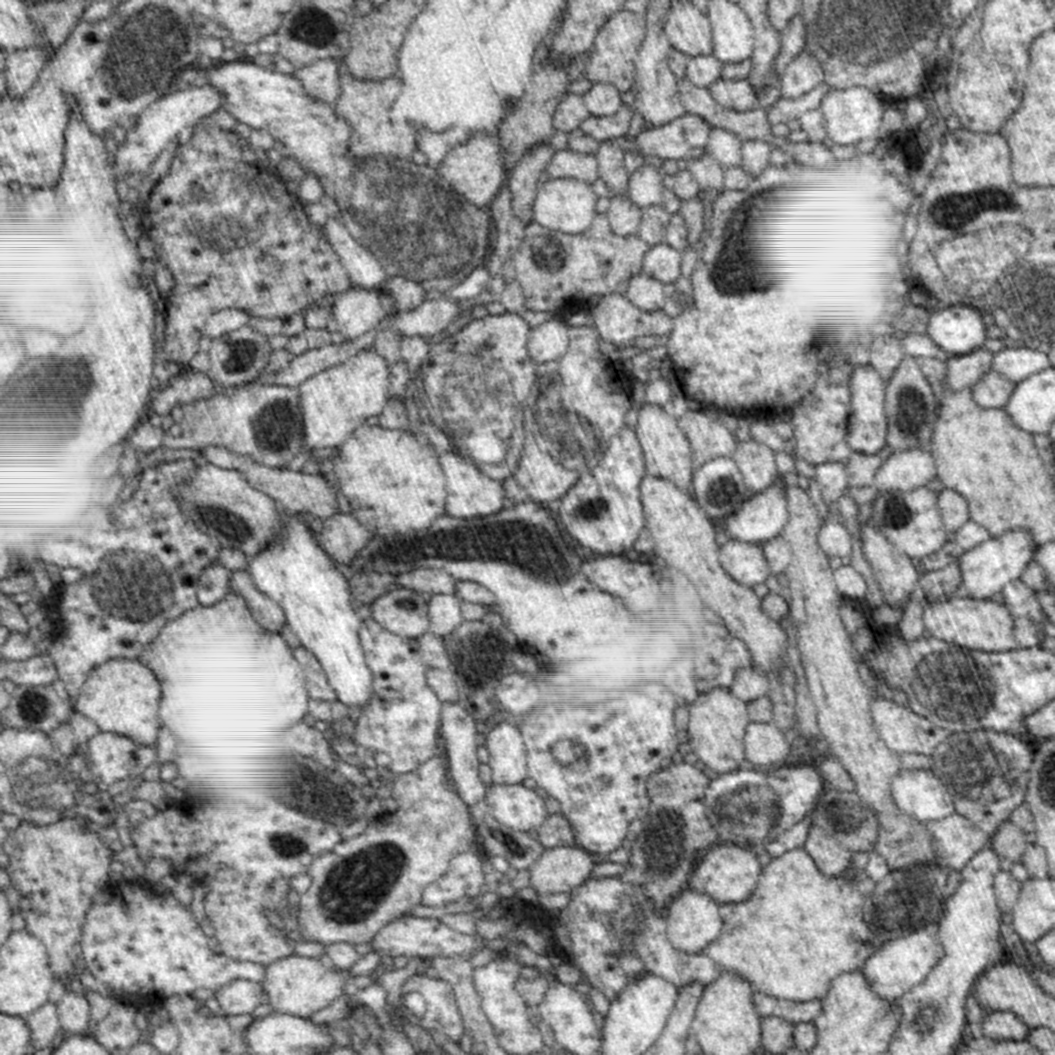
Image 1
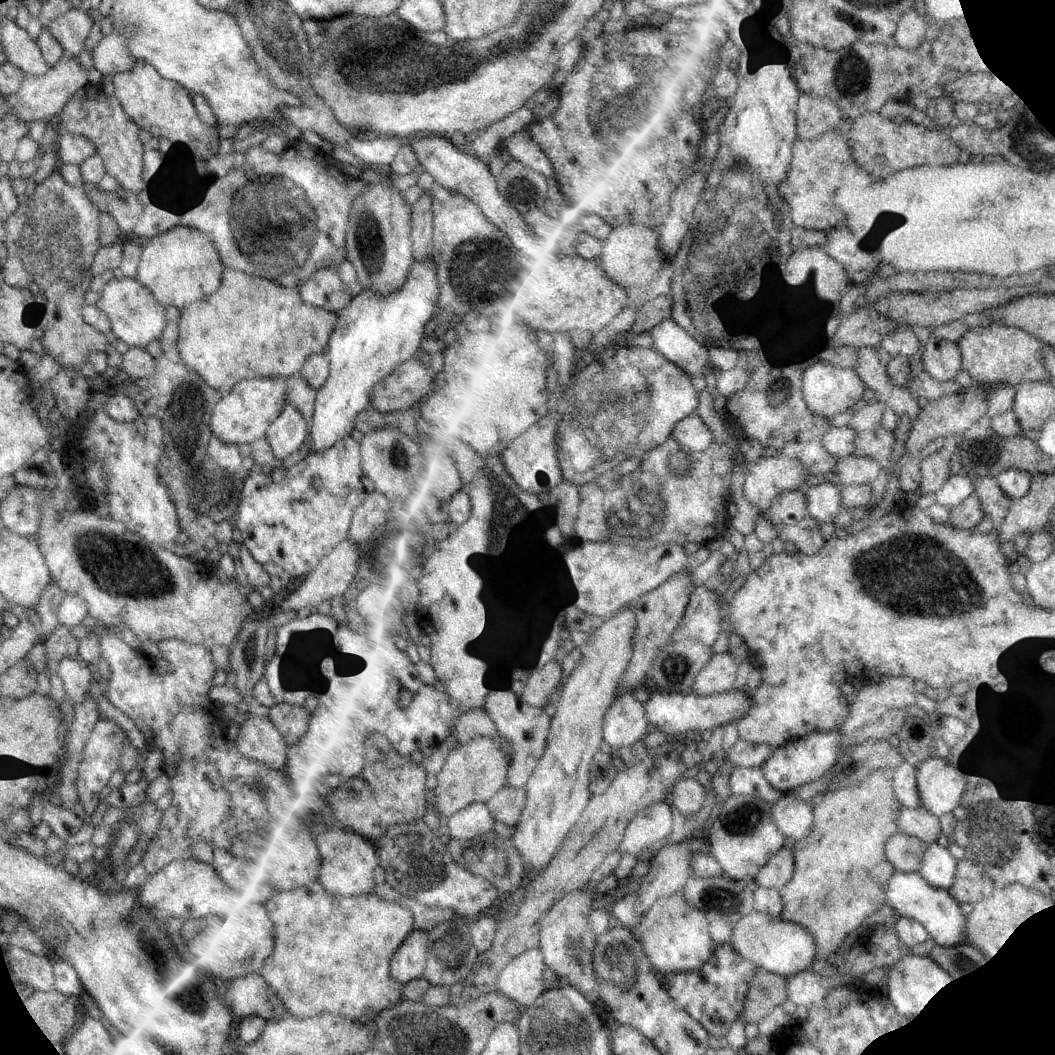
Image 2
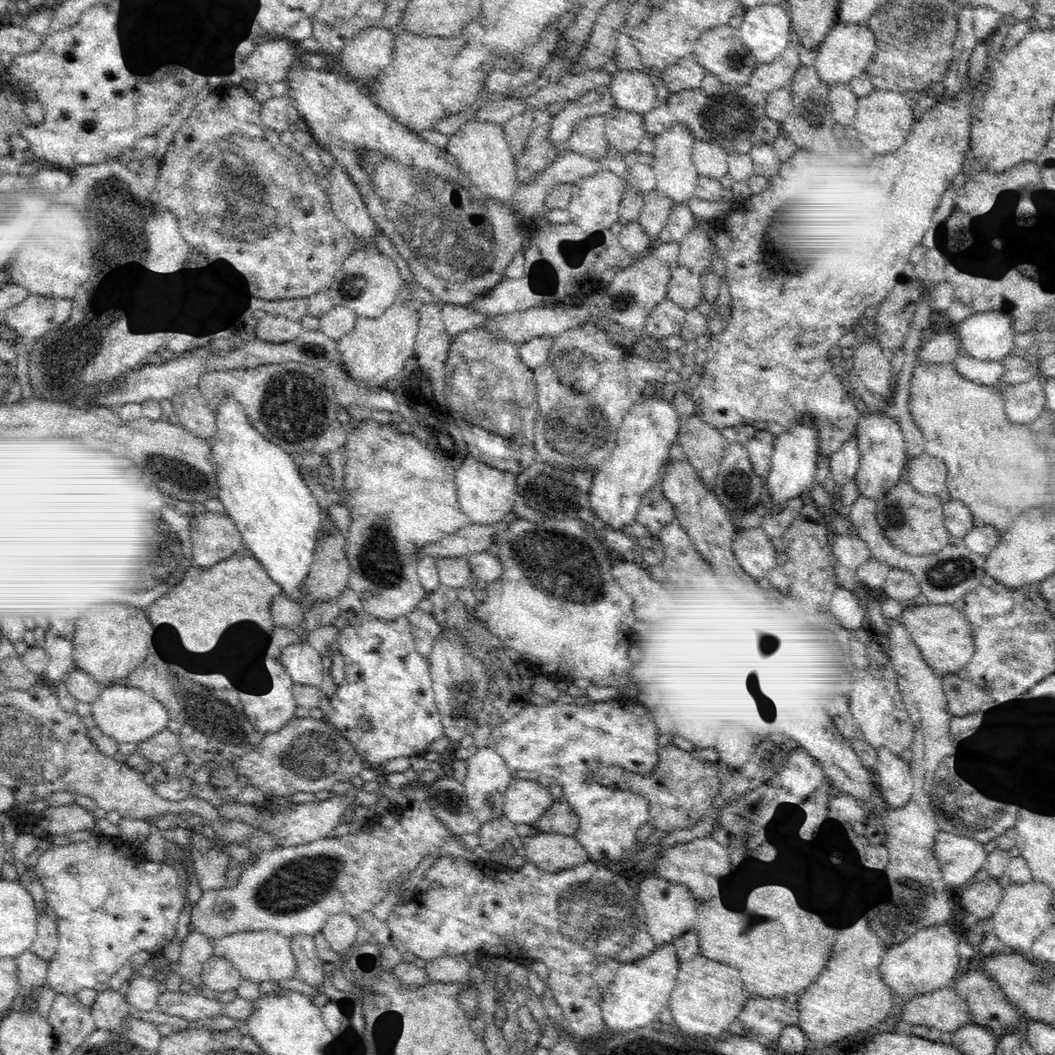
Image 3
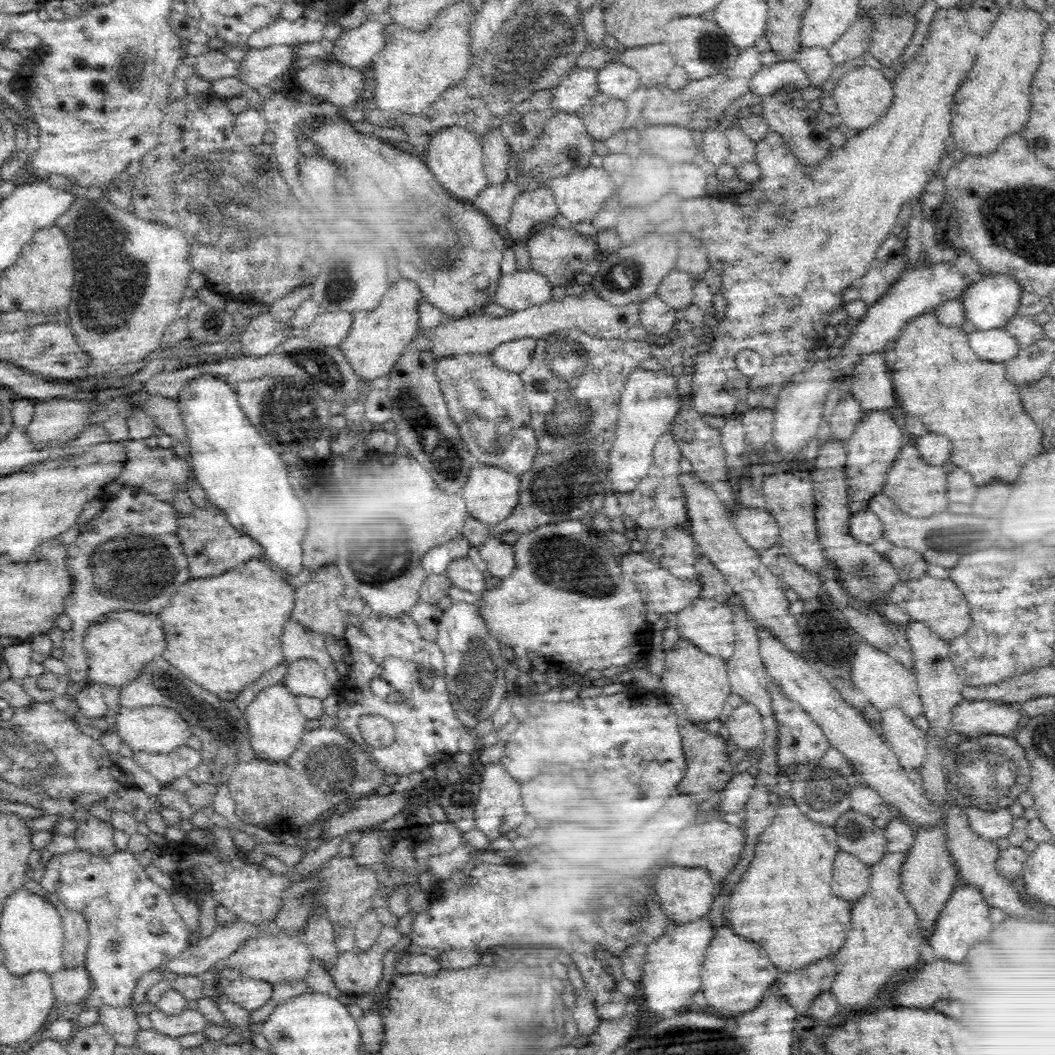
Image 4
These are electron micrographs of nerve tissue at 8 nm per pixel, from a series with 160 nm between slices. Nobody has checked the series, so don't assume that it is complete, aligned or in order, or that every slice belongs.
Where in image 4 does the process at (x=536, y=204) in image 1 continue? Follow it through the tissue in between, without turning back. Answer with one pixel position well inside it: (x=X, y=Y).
(x=579, y=196)

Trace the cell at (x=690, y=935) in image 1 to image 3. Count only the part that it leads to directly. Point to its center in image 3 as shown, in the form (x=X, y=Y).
(x=671, y=910)

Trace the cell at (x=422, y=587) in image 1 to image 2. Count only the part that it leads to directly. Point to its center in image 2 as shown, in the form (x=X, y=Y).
(x=448, y=483)

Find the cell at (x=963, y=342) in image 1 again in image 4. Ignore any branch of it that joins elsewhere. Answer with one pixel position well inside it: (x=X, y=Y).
(x=992, y=302)

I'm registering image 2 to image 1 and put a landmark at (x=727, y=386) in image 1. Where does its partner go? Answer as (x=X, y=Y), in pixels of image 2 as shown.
(x=756, y=617)

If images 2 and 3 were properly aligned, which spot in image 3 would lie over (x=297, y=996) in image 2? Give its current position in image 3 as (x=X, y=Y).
(x=784, y=991)

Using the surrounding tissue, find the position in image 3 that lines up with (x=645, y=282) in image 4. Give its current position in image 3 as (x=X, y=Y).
(x=659, y=289)

